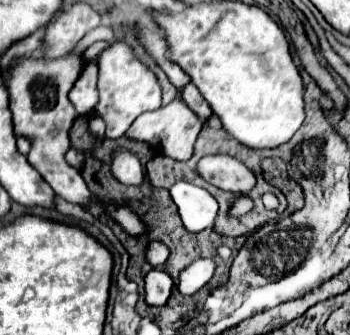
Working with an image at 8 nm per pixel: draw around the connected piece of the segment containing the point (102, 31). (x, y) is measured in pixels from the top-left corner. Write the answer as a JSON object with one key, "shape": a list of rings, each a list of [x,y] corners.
{"shape":[[[101,25],[86,34],[73,48],[71,53],[82,54],[90,45],[96,41],[107,41],[113,43],[113,27],[110,25]]]}

